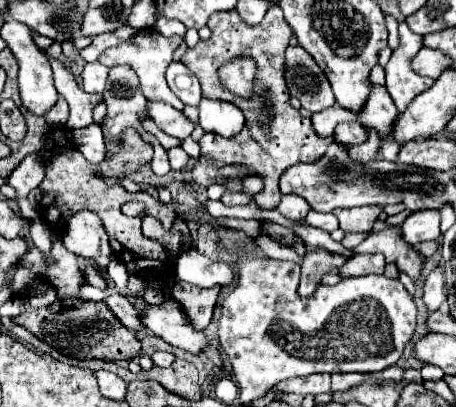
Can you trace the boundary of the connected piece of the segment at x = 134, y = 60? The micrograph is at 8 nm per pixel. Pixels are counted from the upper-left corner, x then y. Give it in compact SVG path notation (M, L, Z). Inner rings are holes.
M145 29L141 33L137 33L131 41L123 43L123 45L117 45L117 47L111 47L111 49L105 49L101 55L99 55L99 63L103 63L105 67L113 67L113 65L131 65L135 69L135 73L139 75L139 81L141 81L141 89L145 93L147 99L151 101L163 101L163 103L169 103L173 105L175 109L183 109L185 105L181 103L181 99L169 89L167 85L167 79L165 79L165 71L173 59L173 51L179 47L183 39L181 37L163 37L161 33L157 33L155 29Z

